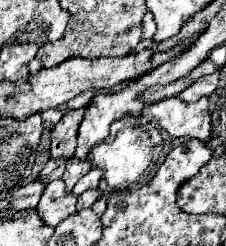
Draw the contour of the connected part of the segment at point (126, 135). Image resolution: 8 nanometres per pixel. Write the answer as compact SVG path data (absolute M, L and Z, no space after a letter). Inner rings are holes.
M128 117L126 125L118 131L118 135L112 141L104 141L92 149L92 165L100 167L104 171L104 179L110 189L128 189L134 183L140 183L142 177L146 175L148 165L152 163L152 147L154 141L150 141L150 135L140 129L140 125L152 125L156 123L150 117ZM116 145L116 147L114 147Z

